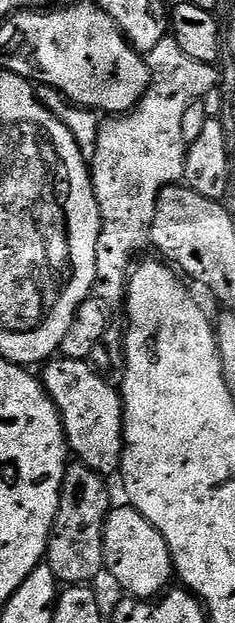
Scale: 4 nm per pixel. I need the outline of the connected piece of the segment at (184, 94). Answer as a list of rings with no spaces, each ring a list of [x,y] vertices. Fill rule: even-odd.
[[[174,36],[163,38],[161,44],[157,44],[157,48],[153,48],[150,54],[146,55],[145,61],[147,69],[151,72],[151,83],[147,86],[145,96],[127,113],[107,116],[100,121],[97,152],[89,159],[93,192],[97,196],[97,208],[101,212],[93,294],[111,312],[124,309],[127,280],[136,261],[135,253],[148,249],[157,196],[167,186],[183,182],[187,146],[181,136],[181,120],[185,117],[189,104],[206,99],[206,94],[211,89],[215,90],[217,86],[216,67],[212,63],[189,56],[179,47],[179,40]]]

